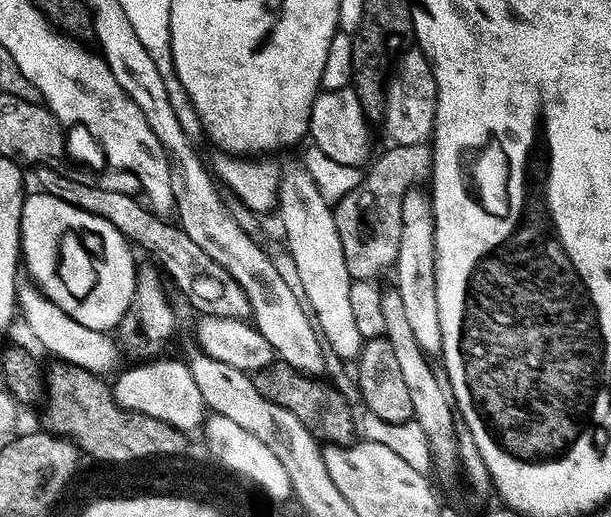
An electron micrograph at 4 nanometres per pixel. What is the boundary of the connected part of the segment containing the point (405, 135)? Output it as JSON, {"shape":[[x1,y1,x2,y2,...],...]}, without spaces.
{"shape":[[412,46,400,53,388,78,388,88,384,92,384,114,382,125,388,131,389,141,393,145,414,146,429,139,436,125,436,79,432,73,432,64,424,57,419,47]]}

